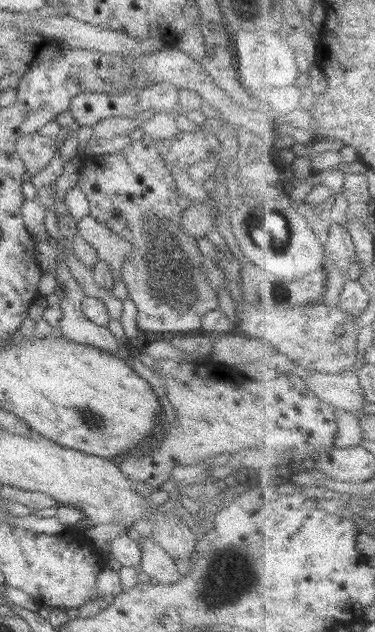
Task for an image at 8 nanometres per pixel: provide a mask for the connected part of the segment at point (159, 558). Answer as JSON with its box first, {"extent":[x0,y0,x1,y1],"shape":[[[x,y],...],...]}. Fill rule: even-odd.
{"extent":[137,537,180,584],"shape":[[[137,537],[141,556],[138,570],[145,573],[150,579],[161,584],[173,584],[177,582],[180,572],[173,564],[173,559],[151,538]]]}

